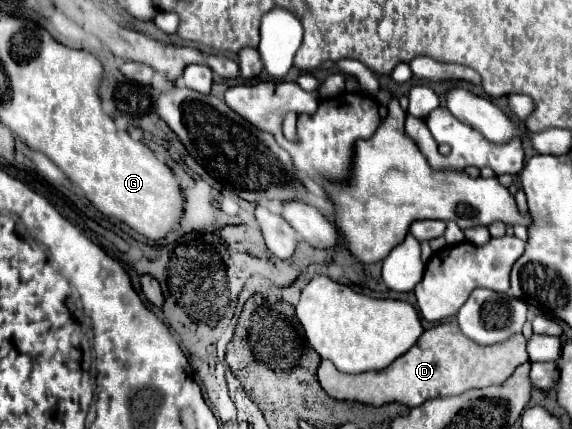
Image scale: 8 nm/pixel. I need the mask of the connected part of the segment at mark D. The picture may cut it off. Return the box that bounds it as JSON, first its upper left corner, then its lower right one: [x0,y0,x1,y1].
[318,322,528,408]

